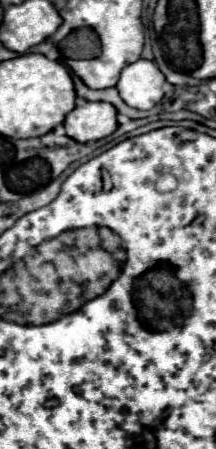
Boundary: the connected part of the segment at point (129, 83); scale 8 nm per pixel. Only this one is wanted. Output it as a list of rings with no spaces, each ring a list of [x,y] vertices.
[[[140,58],[122,70],[116,88],[128,106],[136,110],[150,110],[162,100],[164,84],[166,78],[158,66],[150,60]]]

